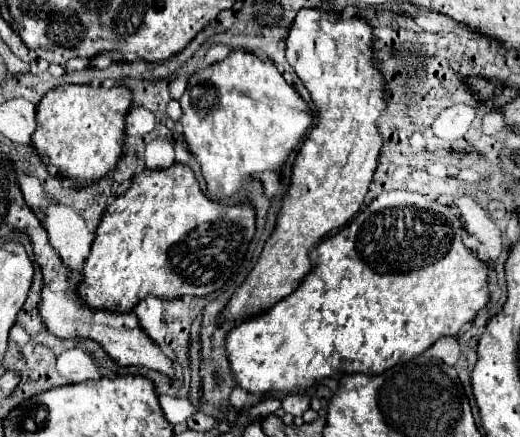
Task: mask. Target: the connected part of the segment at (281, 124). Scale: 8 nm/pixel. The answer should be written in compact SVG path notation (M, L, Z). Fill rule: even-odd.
M231 51L223 61L195 71L189 77L185 95L181 97L181 125L189 151L201 163L203 177L211 199L225 199L239 191L241 183L249 177L259 179L265 171L281 171L293 147L303 139L313 123L311 109L299 93L283 79L273 61L263 61L249 51Z

